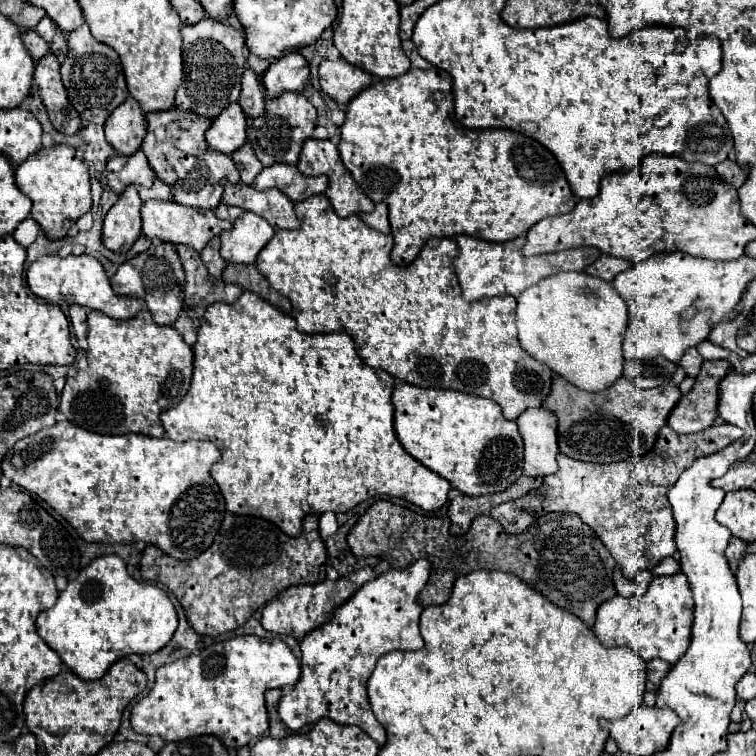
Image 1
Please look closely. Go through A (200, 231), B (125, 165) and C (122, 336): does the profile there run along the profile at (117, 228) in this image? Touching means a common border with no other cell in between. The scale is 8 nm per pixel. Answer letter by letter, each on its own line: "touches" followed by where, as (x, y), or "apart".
A: touches (140, 218)
B: touches (128, 186)
C: apart

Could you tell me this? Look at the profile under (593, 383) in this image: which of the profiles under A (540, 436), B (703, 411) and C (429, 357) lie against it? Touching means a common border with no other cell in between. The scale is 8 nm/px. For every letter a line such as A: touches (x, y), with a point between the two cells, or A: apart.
A: apart
B: apart
C: touches (522, 347)

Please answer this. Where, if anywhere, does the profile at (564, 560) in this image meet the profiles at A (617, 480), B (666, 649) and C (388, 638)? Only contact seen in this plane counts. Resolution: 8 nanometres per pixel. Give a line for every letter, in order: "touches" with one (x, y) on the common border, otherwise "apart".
A: touches (589, 527)
B: touches (599, 606)
C: touches (413, 562)

